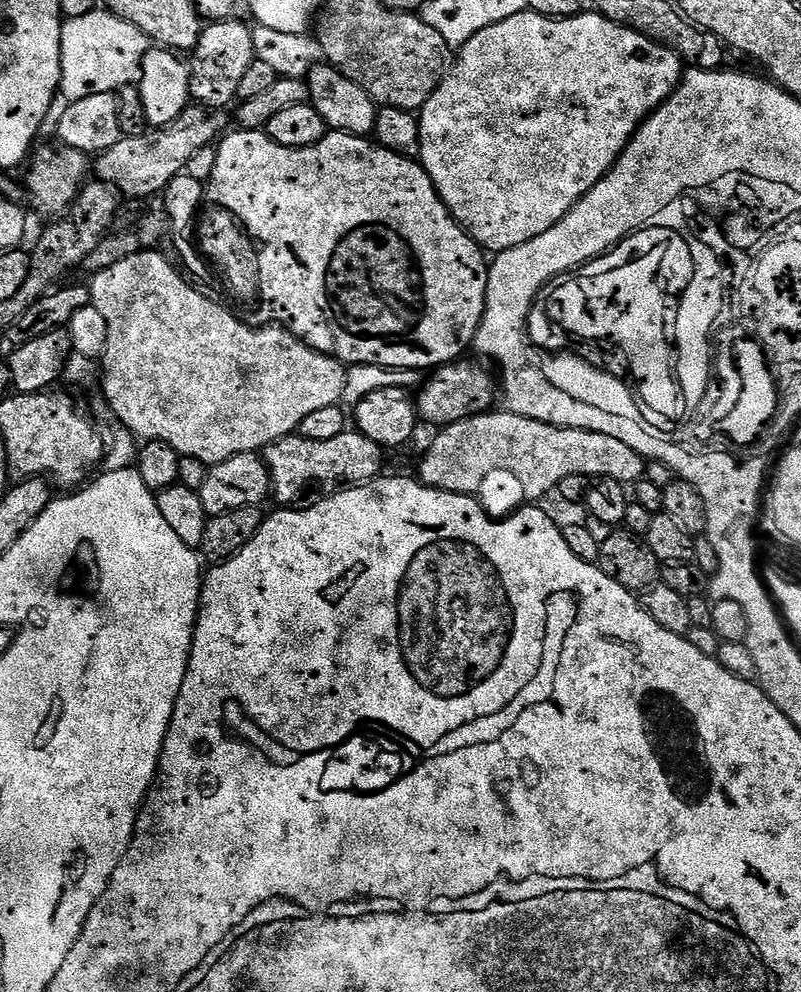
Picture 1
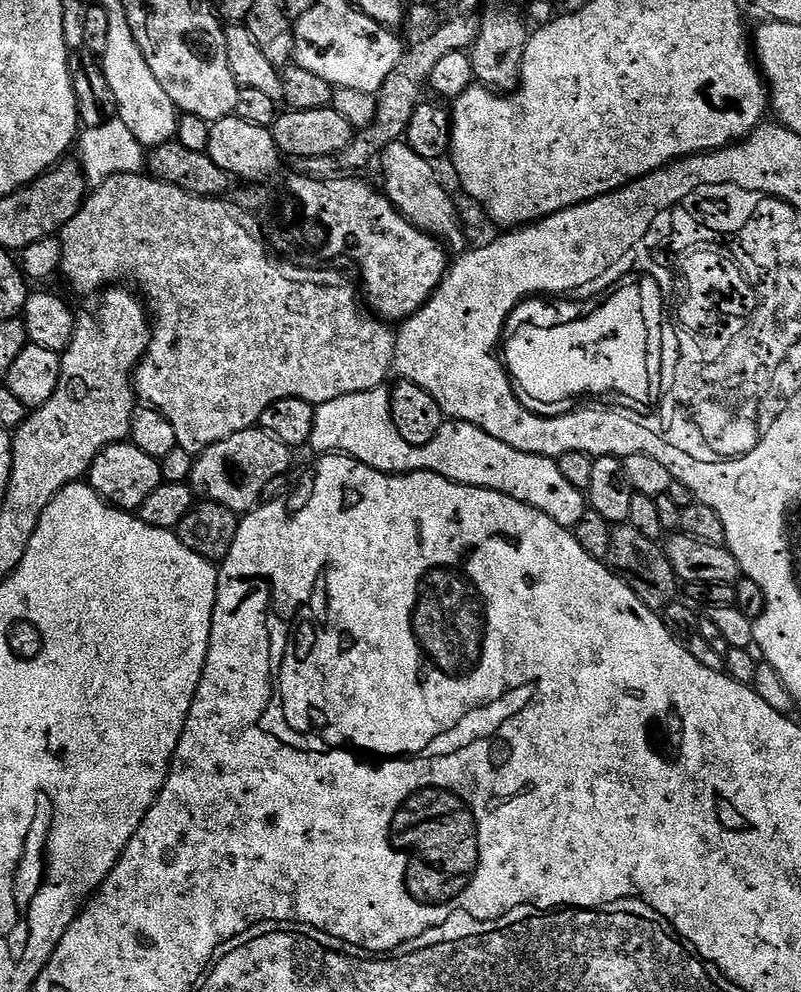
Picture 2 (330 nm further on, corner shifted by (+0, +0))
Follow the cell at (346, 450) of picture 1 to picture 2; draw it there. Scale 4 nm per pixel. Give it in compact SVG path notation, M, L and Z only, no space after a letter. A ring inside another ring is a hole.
M253 426L222 442L214 442L205 452L199 453L192 464L190 487L193 493L226 506L231 512L244 514L261 503L264 491L279 476L284 476L292 468L293 449L287 448L274 434L264 428Z

